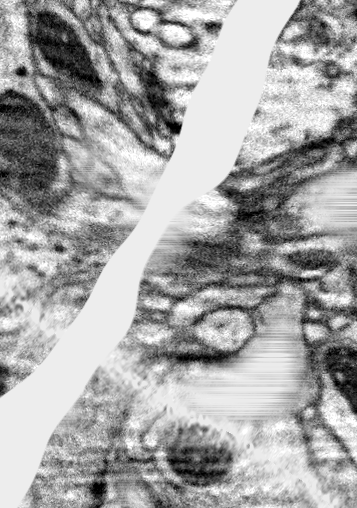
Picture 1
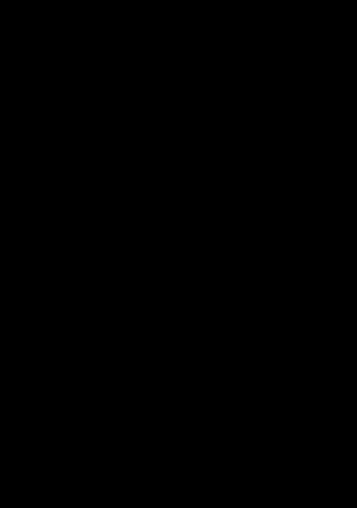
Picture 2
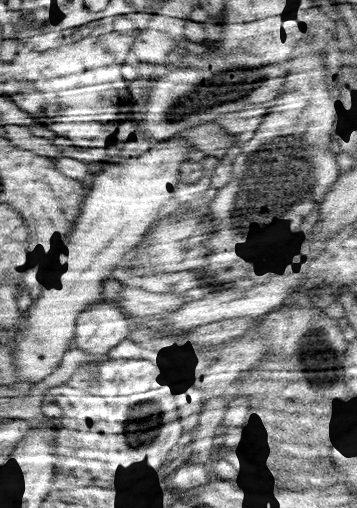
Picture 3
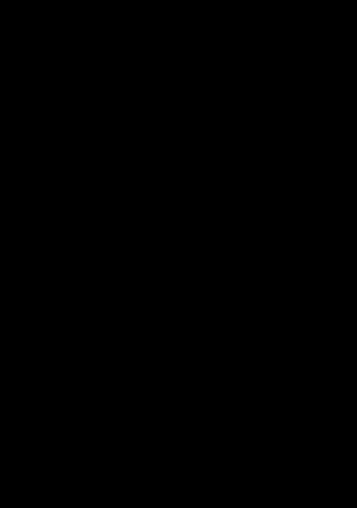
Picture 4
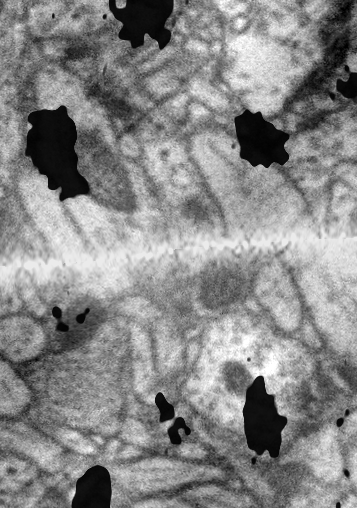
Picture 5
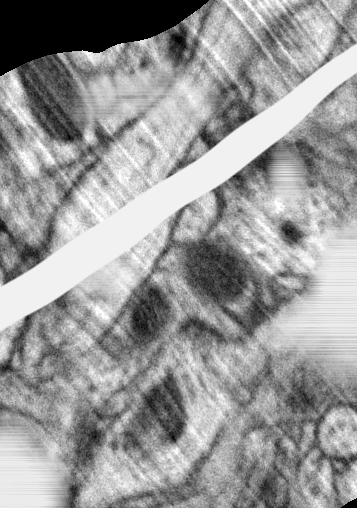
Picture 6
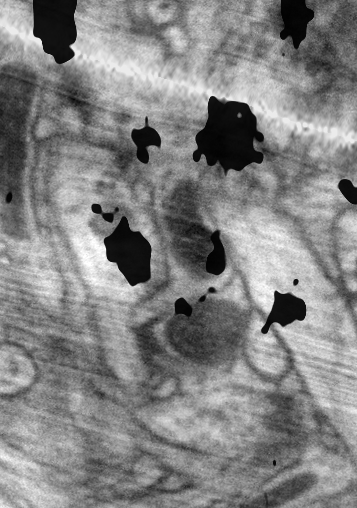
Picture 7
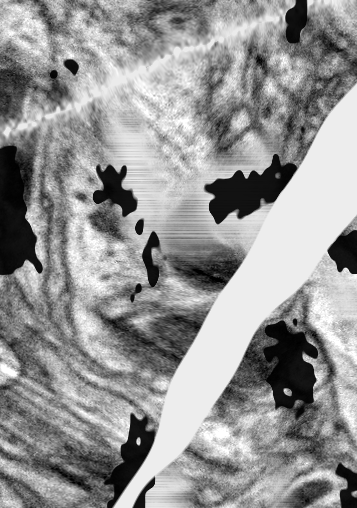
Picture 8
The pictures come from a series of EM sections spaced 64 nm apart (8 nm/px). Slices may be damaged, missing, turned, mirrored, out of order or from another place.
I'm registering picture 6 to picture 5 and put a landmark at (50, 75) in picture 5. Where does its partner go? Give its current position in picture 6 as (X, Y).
(82, 507)

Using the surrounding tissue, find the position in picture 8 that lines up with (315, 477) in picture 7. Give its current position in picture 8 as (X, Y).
(329, 483)

